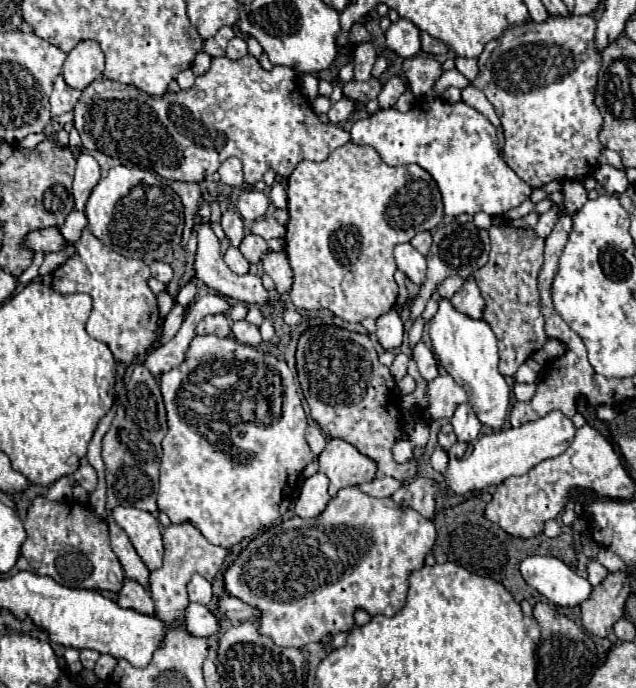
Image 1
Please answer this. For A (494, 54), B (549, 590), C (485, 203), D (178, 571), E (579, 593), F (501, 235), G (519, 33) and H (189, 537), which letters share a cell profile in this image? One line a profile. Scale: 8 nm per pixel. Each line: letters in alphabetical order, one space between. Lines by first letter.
A G
B E
C
D H
F

